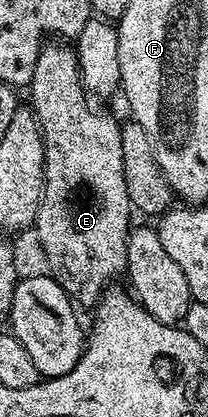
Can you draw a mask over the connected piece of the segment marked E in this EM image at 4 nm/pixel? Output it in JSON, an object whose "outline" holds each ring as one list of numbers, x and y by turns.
{"outline":[[49,42,44,45,39,54,39,58,35,62,35,70,31,82,27,86,27,92,33,101,31,107,37,115,37,121,41,127,41,137,43,138,43,146,45,147,45,189,43,190,43,198,39,206,39,214,37,215,37,223,35,225,35,233,37,232,37,240,41,243,41,252,45,255,45,260,49,263,48,271,53,279,59,282,59,286,63,286,63,290,68,294,70,300,78,305,89,304,96,305,101,299,103,293,110,287,109,284,117,275,124,273,127,268,127,242,131,231,131,223,129,224,129,212,131,213,131,205,129,195,127,194,127,182,123,178,123,142,121,141,121,127,119,120,113,116,108,116,105,112,100,112,97,108,92,108,91,97,86,92,83,82,81,81,81,67,77,61,76,47,67,45,65,42]]}

